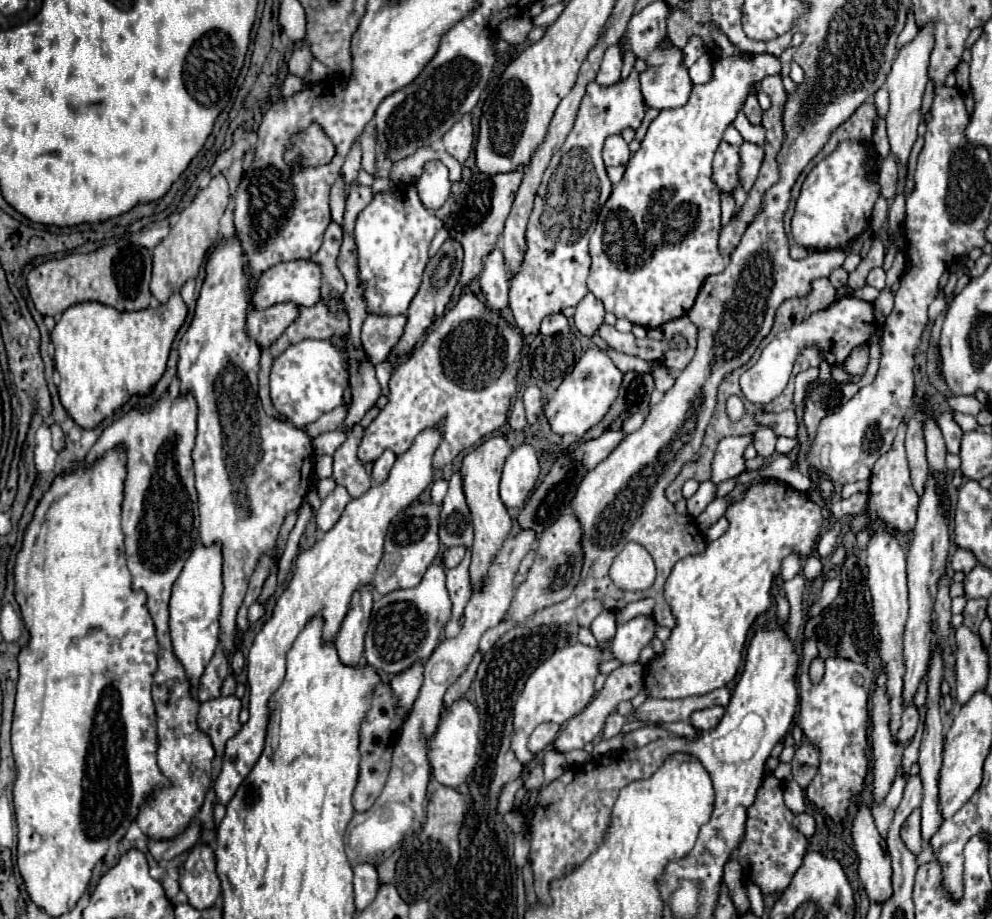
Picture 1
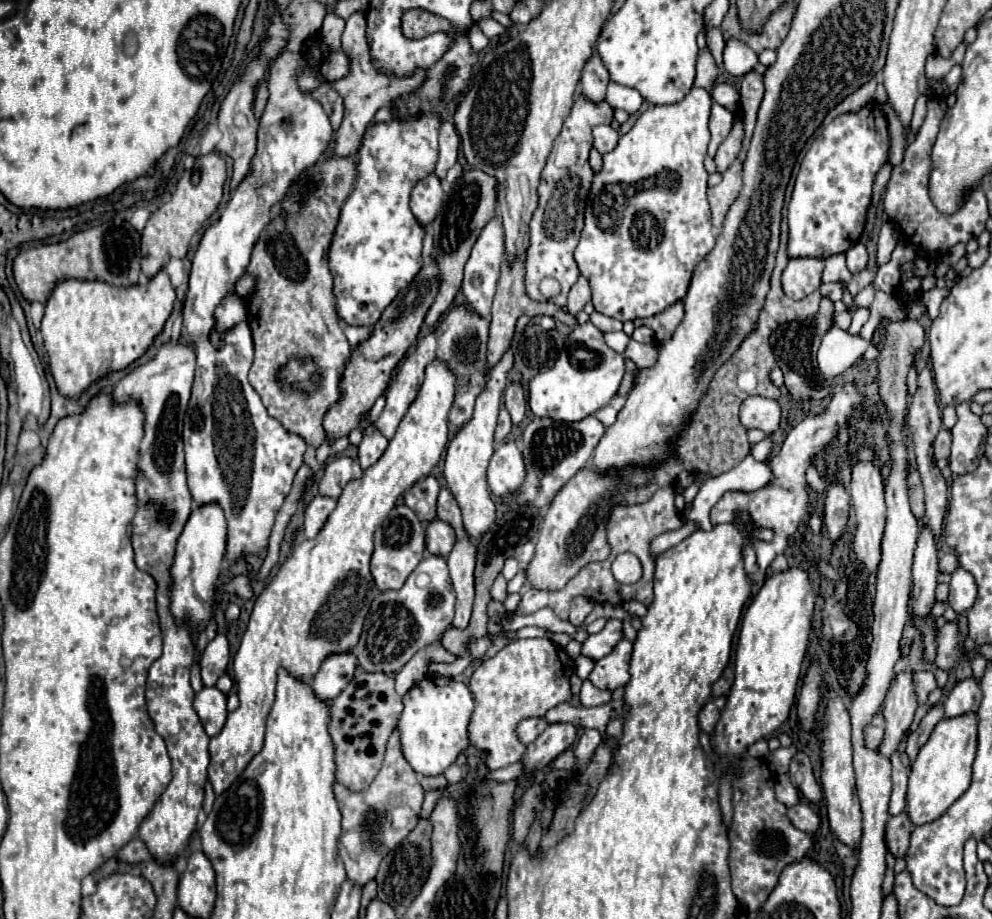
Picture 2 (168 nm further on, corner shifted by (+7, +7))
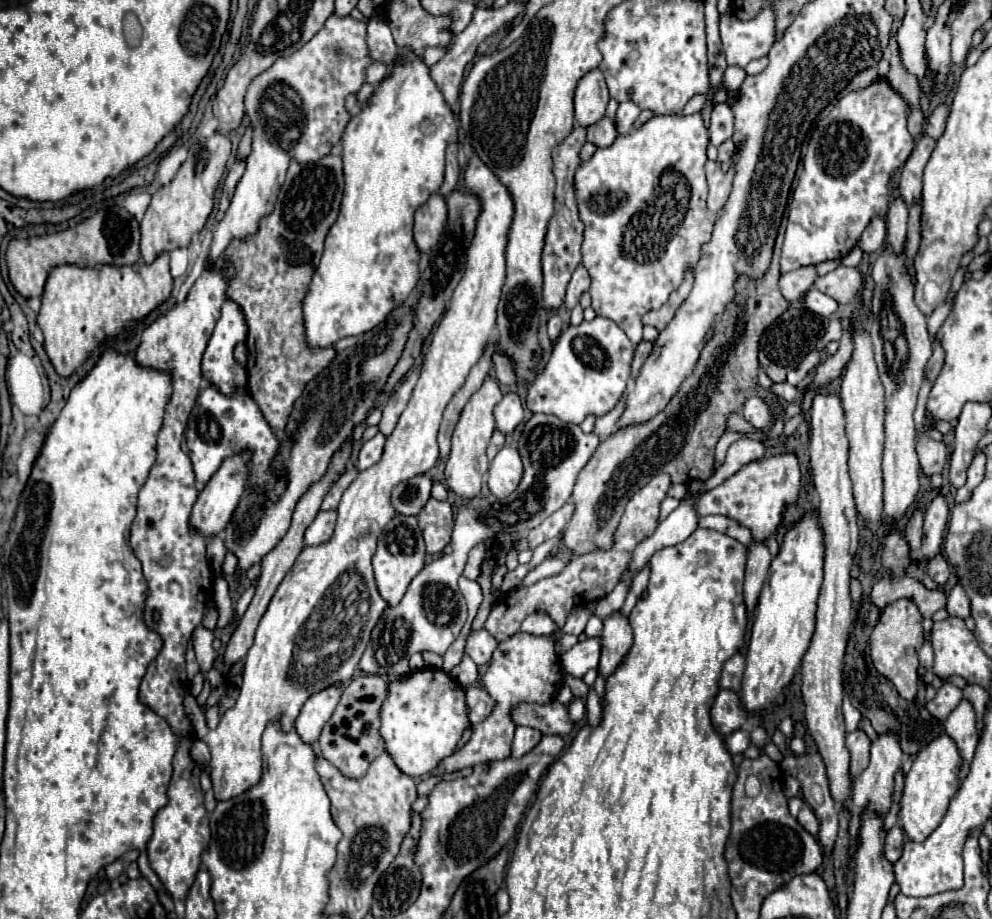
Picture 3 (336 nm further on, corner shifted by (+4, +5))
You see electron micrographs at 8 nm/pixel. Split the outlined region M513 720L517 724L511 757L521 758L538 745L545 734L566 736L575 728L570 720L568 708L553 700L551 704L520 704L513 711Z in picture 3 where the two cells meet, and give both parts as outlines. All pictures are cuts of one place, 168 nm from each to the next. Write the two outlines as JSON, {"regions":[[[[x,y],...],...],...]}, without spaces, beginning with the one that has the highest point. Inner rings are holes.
{"regions":[[[[553,700],[551,704],[520,704],[513,711],[513,720],[517,726],[530,726],[545,734],[566,736],[575,728],[575,722],[570,720],[568,708]]],[[[517,726],[512,743],[511,757],[521,758],[525,756],[526,753],[530,752],[532,748],[538,745],[542,736],[542,732],[536,728],[530,728],[530,726]]]]}

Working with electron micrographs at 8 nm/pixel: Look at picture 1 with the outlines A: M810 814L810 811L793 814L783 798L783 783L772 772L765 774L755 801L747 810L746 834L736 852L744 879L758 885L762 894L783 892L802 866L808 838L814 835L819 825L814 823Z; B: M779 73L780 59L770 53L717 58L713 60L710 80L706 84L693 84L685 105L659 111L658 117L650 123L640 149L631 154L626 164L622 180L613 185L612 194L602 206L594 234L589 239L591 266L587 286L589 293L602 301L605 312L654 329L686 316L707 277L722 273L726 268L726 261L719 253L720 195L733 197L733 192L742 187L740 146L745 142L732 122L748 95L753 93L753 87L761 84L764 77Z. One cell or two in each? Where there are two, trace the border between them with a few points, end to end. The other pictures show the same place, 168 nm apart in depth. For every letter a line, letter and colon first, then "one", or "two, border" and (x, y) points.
A: two, border (795, 814), (792, 824), (807, 838)
B: two, border (731, 125), (723, 131), (721, 140), (713, 154), (711, 164), (711, 180), (721, 193)

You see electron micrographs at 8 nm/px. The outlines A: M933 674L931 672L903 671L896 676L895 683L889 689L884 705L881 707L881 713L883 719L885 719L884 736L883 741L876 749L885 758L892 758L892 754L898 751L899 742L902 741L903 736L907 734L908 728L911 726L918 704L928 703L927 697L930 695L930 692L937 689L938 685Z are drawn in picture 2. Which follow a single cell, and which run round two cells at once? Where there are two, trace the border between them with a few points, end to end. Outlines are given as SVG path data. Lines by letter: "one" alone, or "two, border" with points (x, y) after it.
A: two, border (912, 672), (913, 691), (918, 703)

